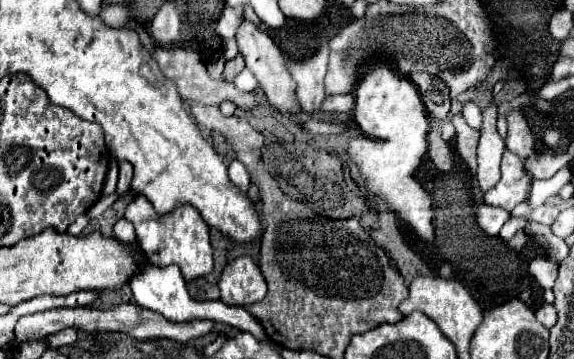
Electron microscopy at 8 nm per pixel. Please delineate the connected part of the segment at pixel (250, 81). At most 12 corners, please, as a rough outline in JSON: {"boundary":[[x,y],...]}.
{"boundary":[[247,68],[237,76],[239,90],[255,90],[257,78]]}

